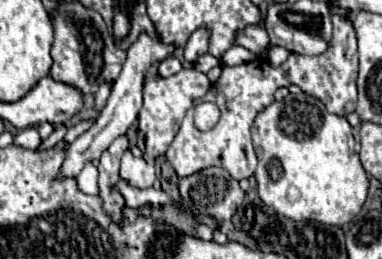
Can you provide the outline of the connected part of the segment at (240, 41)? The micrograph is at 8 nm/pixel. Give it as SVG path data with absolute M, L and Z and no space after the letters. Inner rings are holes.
M249 25L247 29L239 31L235 37L235 43L249 49L255 55L261 55L261 57L267 57L269 47L271 47L265 27L255 27L255 25Z

